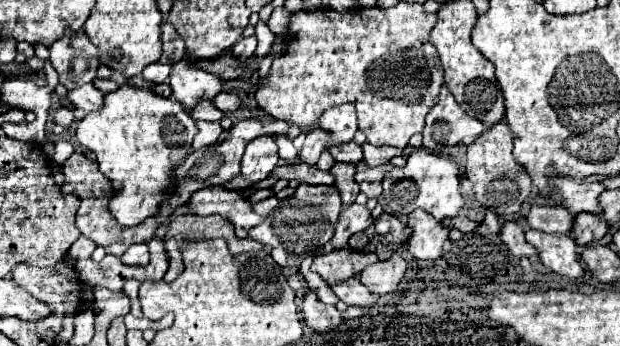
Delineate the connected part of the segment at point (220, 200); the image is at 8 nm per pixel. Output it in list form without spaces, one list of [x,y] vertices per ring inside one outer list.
[[[209,187],[195,191],[195,195],[191,195],[189,209],[195,215],[217,213],[221,217],[229,217],[231,223],[235,225],[235,233],[239,239],[247,239],[249,229],[263,223],[263,217],[253,211],[251,203],[245,197],[237,195],[235,191],[227,191],[223,187]]]

